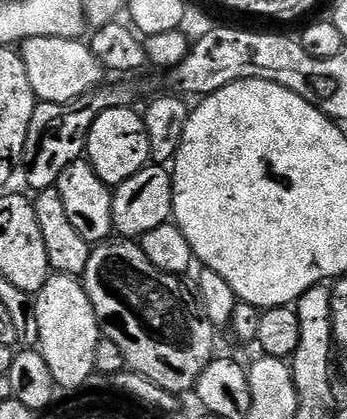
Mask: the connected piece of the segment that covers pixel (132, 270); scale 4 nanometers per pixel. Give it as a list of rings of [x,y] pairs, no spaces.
[[[111,239],[106,243],[99,243],[94,246],[89,255],[89,267],[83,272],[82,278],[83,290],[89,295],[89,303],[93,303],[93,311],[97,315],[97,323],[99,324],[100,334],[106,340],[117,343],[117,347],[121,347],[121,355],[125,355],[125,363],[127,369],[132,373],[140,373],[145,375],[145,379],[149,379],[152,383],[157,383],[157,387],[165,387],[165,391],[176,395],[190,394],[194,390],[197,379],[201,375],[201,371],[205,371],[205,367],[209,367],[209,363],[214,361],[217,356],[215,350],[215,333],[217,326],[212,323],[205,315],[203,310],[203,302],[199,300],[196,290],[186,285],[182,276],[174,273],[166,273],[157,267],[153,267],[153,263],[149,263],[149,259],[145,259],[145,251],[142,244],[136,243],[131,239]]]

